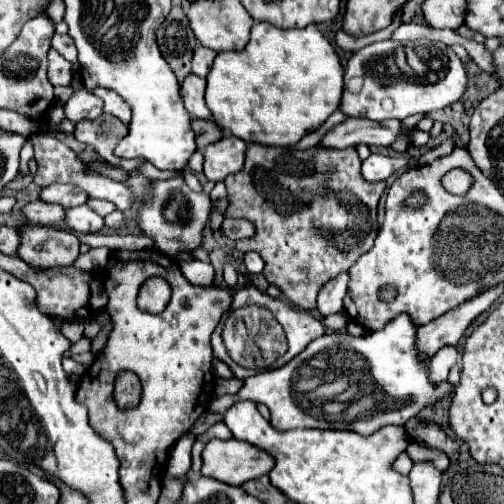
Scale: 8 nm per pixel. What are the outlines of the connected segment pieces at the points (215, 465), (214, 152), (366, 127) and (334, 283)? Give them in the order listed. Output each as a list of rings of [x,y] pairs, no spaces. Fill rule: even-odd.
[[[211,440],[203,450],[203,476],[211,476],[219,482],[241,486],[255,476],[269,474],[275,460],[267,452],[259,452],[255,446],[243,440]]]
[[[237,136],[221,138],[215,144],[209,144],[205,148],[205,164],[203,164],[203,174],[207,180],[219,182],[225,180],[225,176],[235,174],[243,168],[245,160],[245,148],[247,144],[239,140]]]
[[[345,118],[341,124],[333,126],[319,144],[325,148],[347,148],[359,144],[388,147],[401,136],[403,131],[399,120],[371,122],[365,118]]]
[[[341,272],[341,276],[335,276],[335,280],[329,280],[327,284],[323,284],[323,288],[319,290],[319,296],[317,296],[317,310],[321,312],[323,318],[343,310],[347,282],[349,282],[349,274]]]

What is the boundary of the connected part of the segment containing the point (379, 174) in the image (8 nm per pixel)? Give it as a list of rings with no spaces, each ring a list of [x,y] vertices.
[[[371,154],[363,162],[363,178],[369,182],[387,180],[391,174],[417,166],[417,158],[401,158],[401,156],[383,156],[383,154]]]

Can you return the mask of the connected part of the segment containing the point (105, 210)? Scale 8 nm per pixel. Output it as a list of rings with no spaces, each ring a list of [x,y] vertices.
[[[92,198],[87,201],[87,205],[95,212],[99,212],[99,216],[107,216],[117,209],[115,204],[111,204],[111,202]]]

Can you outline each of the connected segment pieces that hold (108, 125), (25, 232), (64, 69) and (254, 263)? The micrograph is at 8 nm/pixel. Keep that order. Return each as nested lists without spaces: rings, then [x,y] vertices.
[[[101,114],[97,120],[81,120],[75,128],[75,138],[87,146],[93,146],[107,162],[113,158],[115,144],[127,136],[129,128],[111,114]]]
[[[27,222],[19,230],[23,240],[17,256],[35,270],[67,266],[79,256],[79,240],[69,230]]]
[[[55,48],[49,50],[49,80],[53,86],[71,84],[71,64]]]
[[[249,252],[249,254],[245,254],[245,266],[247,266],[247,270],[251,274],[259,274],[263,270],[265,262],[263,262],[263,258],[257,252]]]

